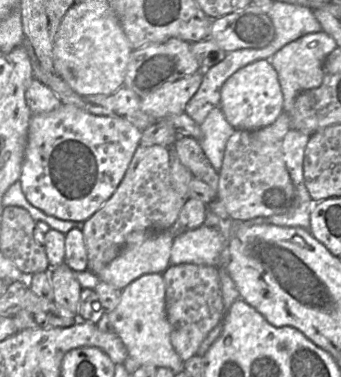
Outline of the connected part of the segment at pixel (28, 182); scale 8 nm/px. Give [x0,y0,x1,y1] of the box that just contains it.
[19,105,142,222]

